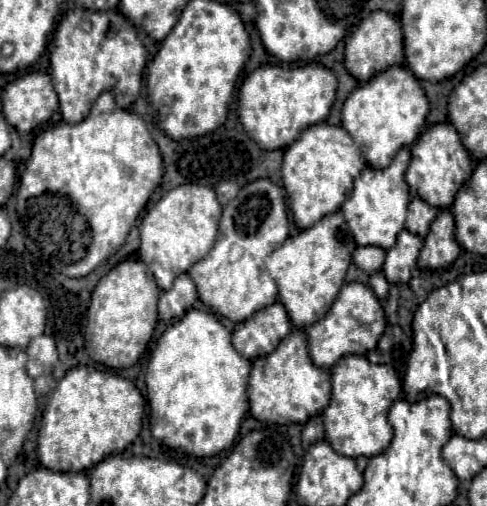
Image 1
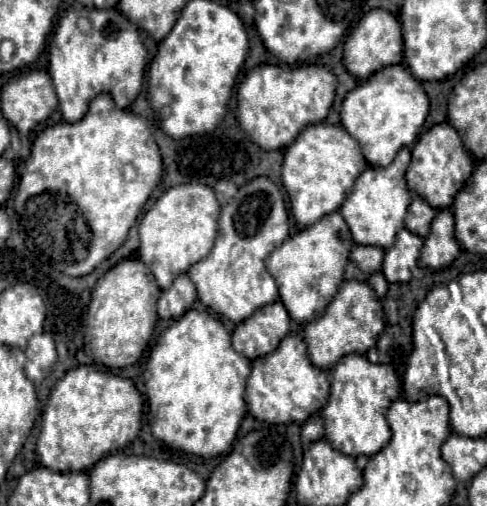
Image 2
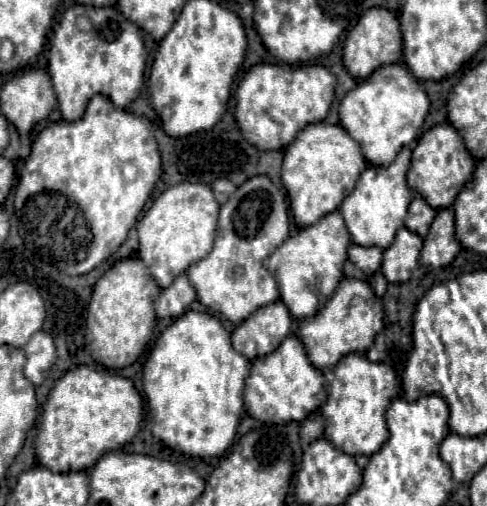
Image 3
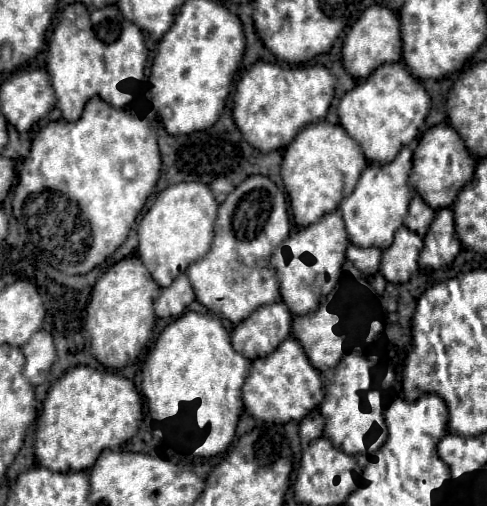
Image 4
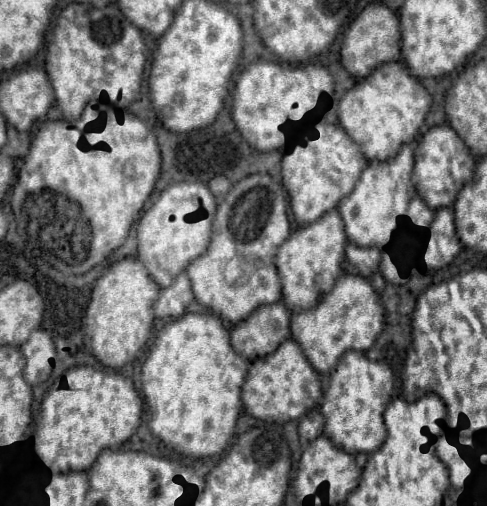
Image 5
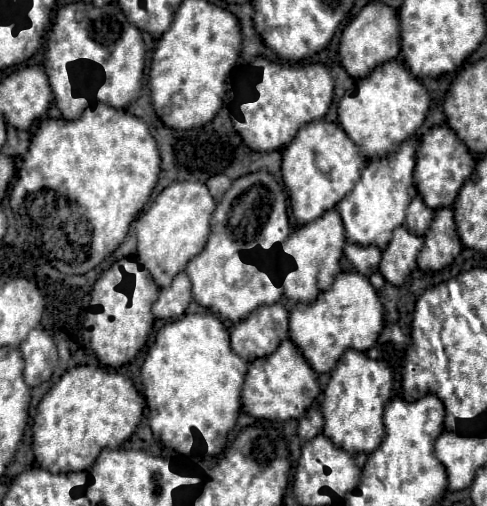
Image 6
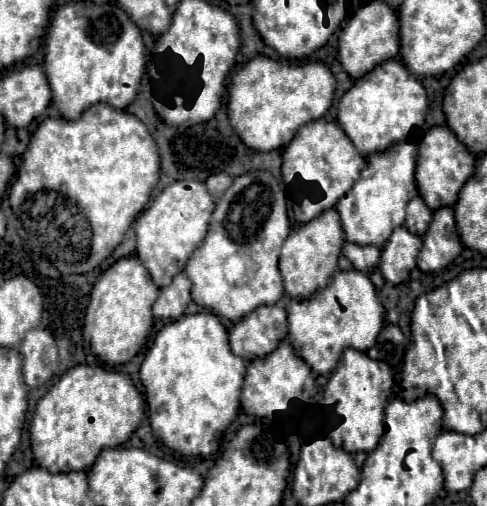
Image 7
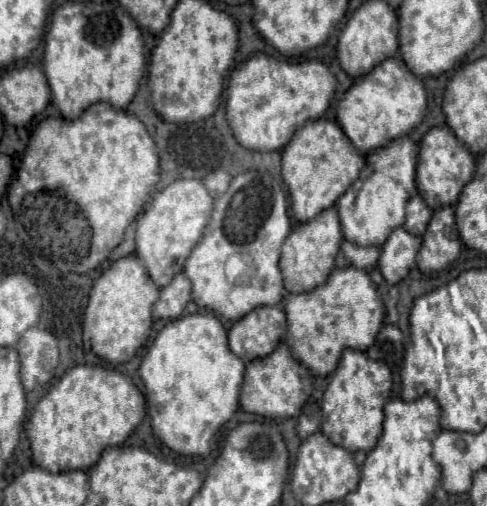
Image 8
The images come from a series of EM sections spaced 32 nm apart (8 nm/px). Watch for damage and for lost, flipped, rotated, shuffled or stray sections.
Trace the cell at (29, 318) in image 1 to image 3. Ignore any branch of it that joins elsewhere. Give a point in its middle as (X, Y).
(20, 311)

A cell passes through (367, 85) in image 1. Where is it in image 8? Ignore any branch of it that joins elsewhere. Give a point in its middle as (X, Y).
(389, 103)

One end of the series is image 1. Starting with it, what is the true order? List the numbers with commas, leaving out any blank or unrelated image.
1, 2, 3, 4, 5, 6, 7, 8

